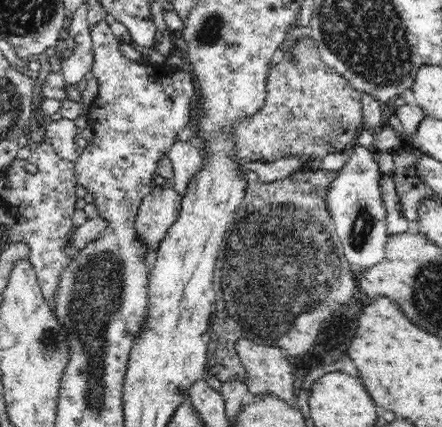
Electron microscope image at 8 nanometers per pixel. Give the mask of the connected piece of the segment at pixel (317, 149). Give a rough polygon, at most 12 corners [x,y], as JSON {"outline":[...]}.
{"outline":[[311,36],[278,52],[235,124],[249,162],[356,145],[361,92]]}

